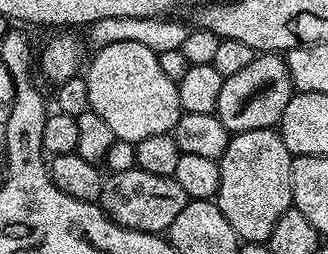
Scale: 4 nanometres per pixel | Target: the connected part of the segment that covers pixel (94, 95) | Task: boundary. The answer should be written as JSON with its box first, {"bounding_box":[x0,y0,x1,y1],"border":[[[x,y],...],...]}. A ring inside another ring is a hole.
{"bounding_box":[83,42,182,143],"border":[[[115,42],[110,45],[100,46],[96,50],[93,62],[84,70],[83,76],[87,83],[87,99],[90,110],[111,127],[114,138],[118,142],[130,141],[136,143],[147,139],[150,135],[163,135],[172,133],[175,123],[182,115],[181,104],[179,103],[179,91],[177,82],[167,79],[166,73],[159,67],[159,59],[137,42]]]}

